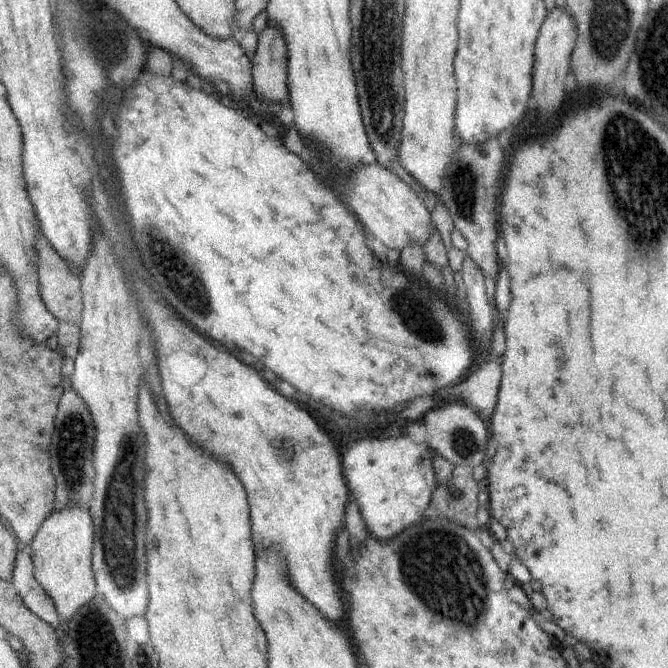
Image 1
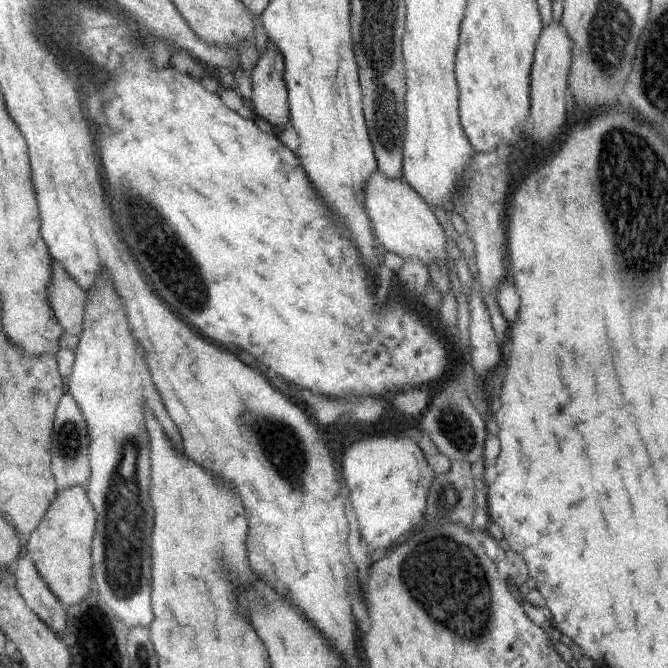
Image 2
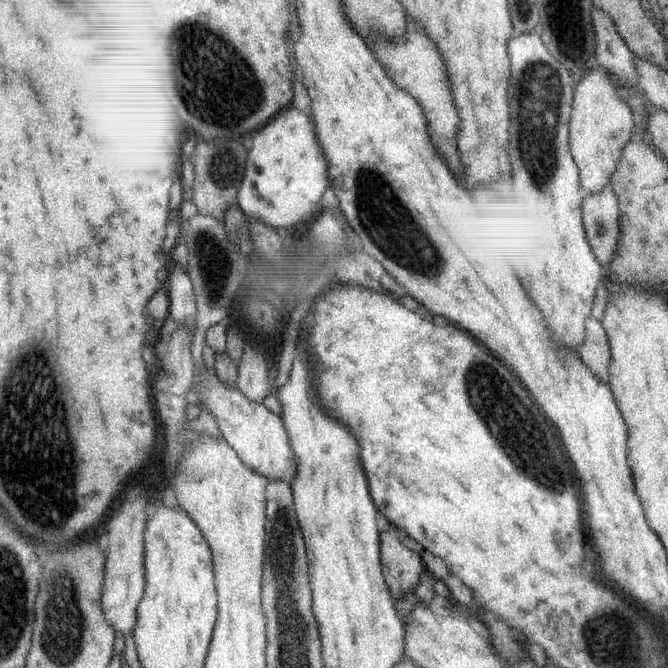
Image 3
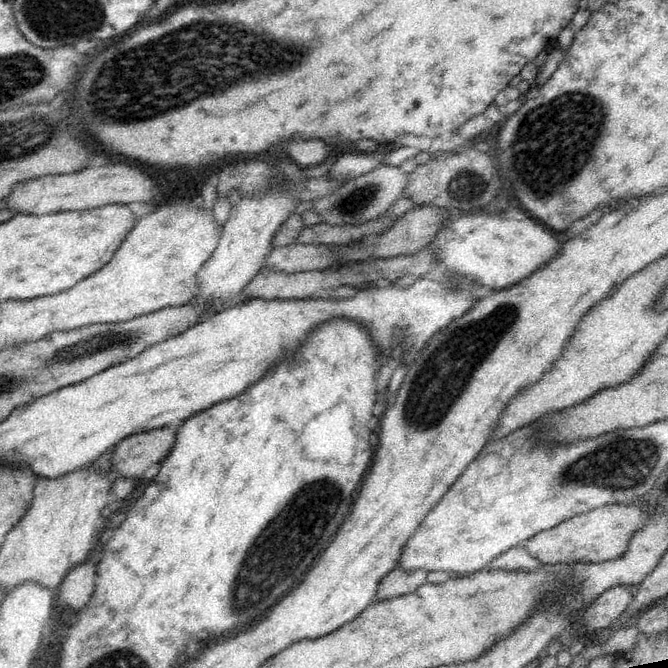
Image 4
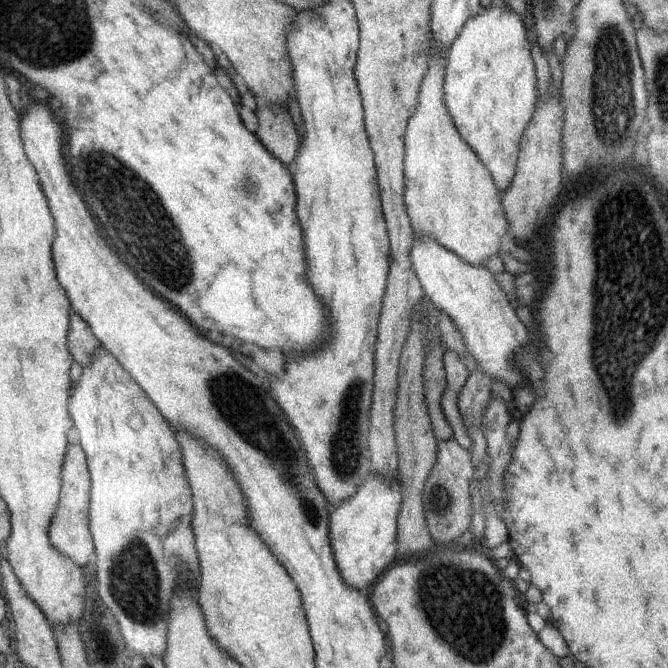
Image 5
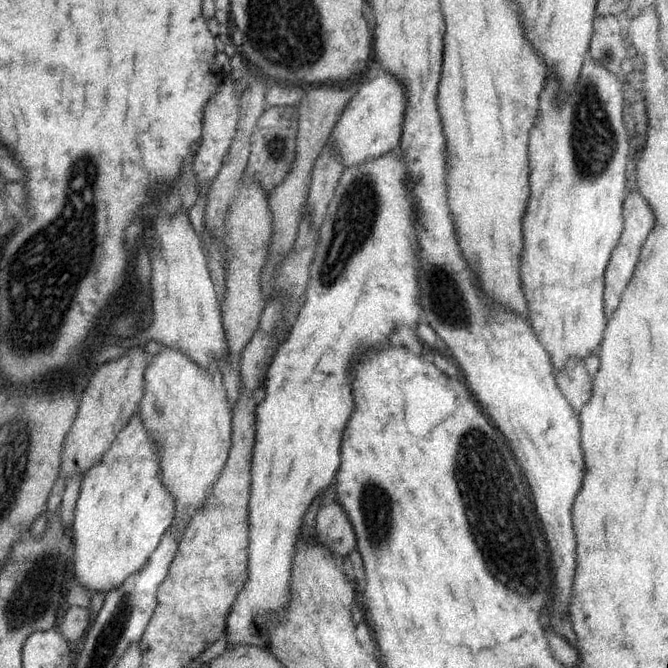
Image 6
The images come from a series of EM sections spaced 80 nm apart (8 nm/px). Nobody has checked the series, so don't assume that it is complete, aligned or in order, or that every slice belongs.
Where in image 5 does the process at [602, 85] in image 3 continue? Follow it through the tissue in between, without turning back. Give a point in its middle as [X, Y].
[71, 533]

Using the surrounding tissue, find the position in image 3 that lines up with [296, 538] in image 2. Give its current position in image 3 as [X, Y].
[369, 129]

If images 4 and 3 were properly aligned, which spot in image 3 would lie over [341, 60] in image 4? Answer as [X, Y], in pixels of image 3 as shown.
[72, 255]

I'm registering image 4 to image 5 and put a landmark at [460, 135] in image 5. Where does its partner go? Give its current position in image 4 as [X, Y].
[108, 269]

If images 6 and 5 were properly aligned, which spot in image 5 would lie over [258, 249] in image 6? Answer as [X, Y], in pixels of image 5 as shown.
[431, 394]

